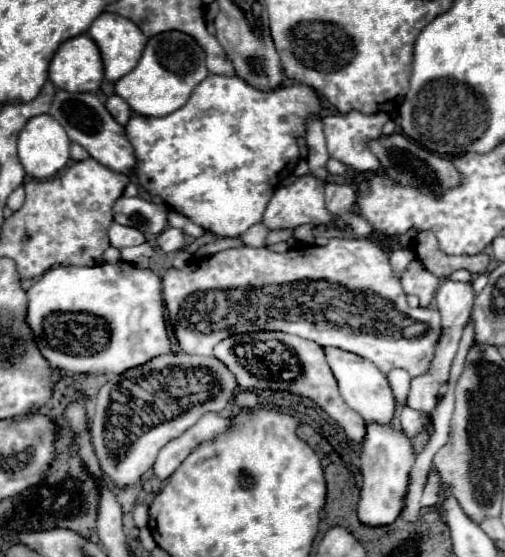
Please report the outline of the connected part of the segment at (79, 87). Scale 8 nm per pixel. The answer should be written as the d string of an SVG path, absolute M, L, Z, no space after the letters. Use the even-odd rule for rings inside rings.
M78 35L64 41L50 61L50 81L64 91L98 91L104 71L98 47L88 35Z

